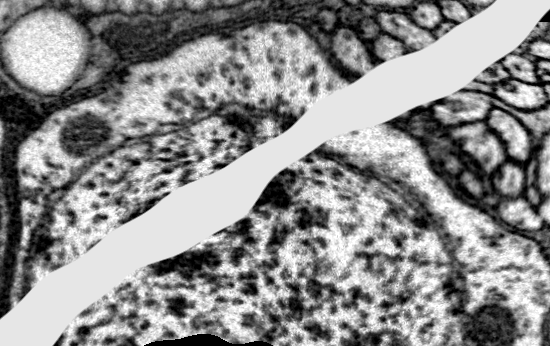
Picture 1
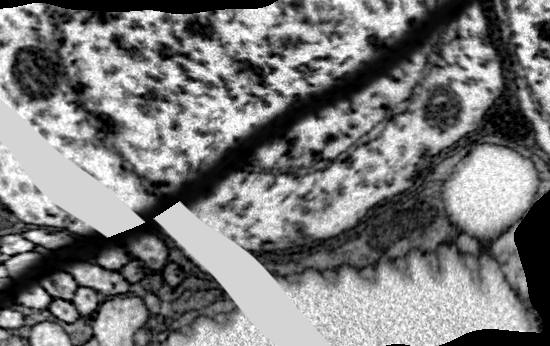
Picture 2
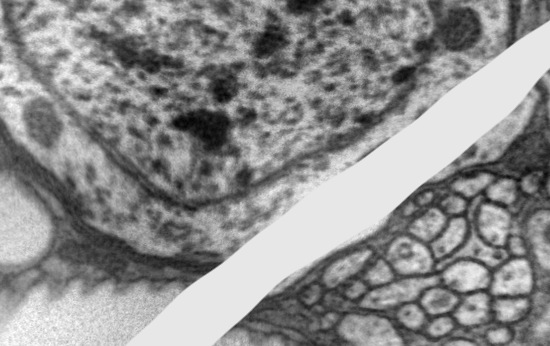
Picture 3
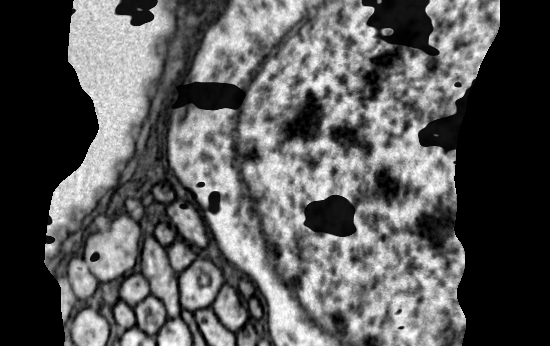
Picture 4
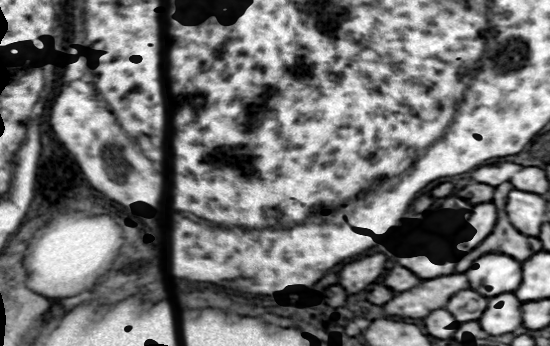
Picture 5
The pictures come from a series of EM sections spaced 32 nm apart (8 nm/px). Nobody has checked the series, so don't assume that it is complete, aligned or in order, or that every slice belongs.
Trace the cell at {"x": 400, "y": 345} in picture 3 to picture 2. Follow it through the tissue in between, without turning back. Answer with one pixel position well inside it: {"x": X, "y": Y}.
{"x": 114, "y": 327}

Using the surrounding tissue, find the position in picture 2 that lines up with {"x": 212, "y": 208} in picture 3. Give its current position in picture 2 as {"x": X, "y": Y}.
{"x": 279, "y": 182}

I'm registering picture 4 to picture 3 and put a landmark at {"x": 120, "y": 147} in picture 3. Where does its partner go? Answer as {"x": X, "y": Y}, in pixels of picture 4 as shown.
{"x": 296, "y": 41}

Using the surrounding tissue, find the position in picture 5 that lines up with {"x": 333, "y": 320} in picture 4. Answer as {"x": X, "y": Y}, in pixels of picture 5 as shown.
{"x": 442, "y": 109}

